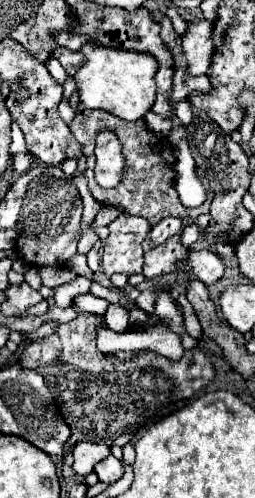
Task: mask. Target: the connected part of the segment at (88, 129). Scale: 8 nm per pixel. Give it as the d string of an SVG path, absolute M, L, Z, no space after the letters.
M79 106L75 118L69 124L69 128L71 128L71 132L75 132L77 142L85 144L85 148L89 148L89 144L95 144L95 132L99 132L99 130L115 132L115 136L123 144L123 156L127 158L127 174L123 174L123 182L119 182L119 186L115 186L111 190L105 190L95 182L93 170L95 168L95 154L93 154L93 150L85 152L85 158L87 158L85 176L87 176L87 182L89 182L89 190L91 190L91 194L97 202L101 202L105 206L115 206L115 208L131 214L131 216L143 216L143 218L149 220L151 226L155 226L159 220L163 220L167 216L197 218L199 214L209 212L209 206L211 206L209 198L205 200L203 206L193 208L193 210L185 208L179 202L179 194L175 190L175 168L173 168L175 166L175 156L173 156L171 144L163 136L153 134L147 128L145 120L125 122L121 118L115 118L113 114L103 112L103 110L87 110L87 108Z

